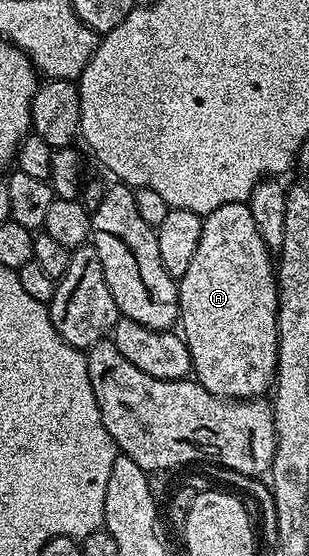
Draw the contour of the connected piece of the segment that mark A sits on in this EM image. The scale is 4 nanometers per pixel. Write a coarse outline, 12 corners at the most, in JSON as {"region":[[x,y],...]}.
{"region":[[246,203],[204,215],[177,284],[195,381],[260,399],[277,275]]}

